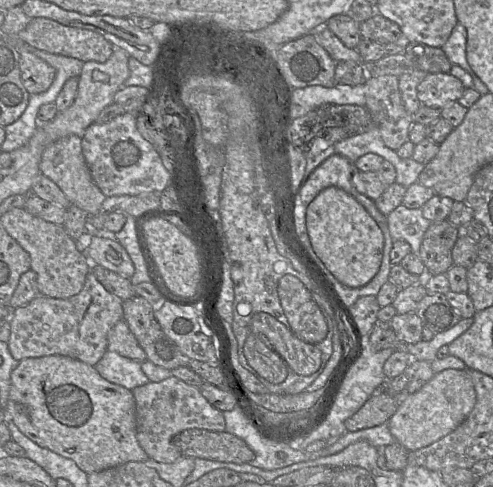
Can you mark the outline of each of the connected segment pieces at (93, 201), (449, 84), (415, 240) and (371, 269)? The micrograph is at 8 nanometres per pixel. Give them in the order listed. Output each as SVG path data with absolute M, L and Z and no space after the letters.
M69 135L48 145L43 151L39 170L50 178L65 194L70 204L76 205L88 215L96 214L106 196L95 184L82 153L82 137Z
M428 73L418 85L418 98L425 106L442 109L458 101L466 88L462 81L449 73Z
M401 204L386 218L392 239L408 242L411 252L418 254L424 234L432 224L423 216L422 209L409 209Z
M327 187L309 204L306 226L311 245L326 268L343 285L361 288L378 273L384 236L376 221L350 194L338 187Z

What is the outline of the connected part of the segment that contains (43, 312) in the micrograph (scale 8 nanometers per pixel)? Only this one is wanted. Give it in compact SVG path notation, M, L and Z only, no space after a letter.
M90 270L86 275L83 288L76 295L68 298L36 295L28 303L12 309L8 319L9 351L17 361L33 357L62 355L95 366L108 350L109 330L123 319L122 302L109 292Z

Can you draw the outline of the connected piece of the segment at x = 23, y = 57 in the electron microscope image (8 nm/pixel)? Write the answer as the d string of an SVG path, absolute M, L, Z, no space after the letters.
M19 47L19 56L20 75L25 89L30 95L45 92L53 83L56 70L27 47Z

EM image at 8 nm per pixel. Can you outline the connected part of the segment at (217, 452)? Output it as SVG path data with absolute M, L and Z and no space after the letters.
M187 429L176 434L172 444L184 457L237 464L251 463L255 458L253 450L244 440L227 431Z

